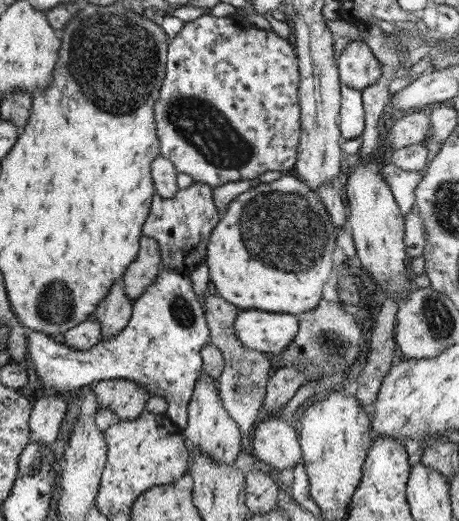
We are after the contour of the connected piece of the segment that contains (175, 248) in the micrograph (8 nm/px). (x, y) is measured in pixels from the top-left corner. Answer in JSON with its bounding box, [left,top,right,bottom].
[141,182,221,275]

